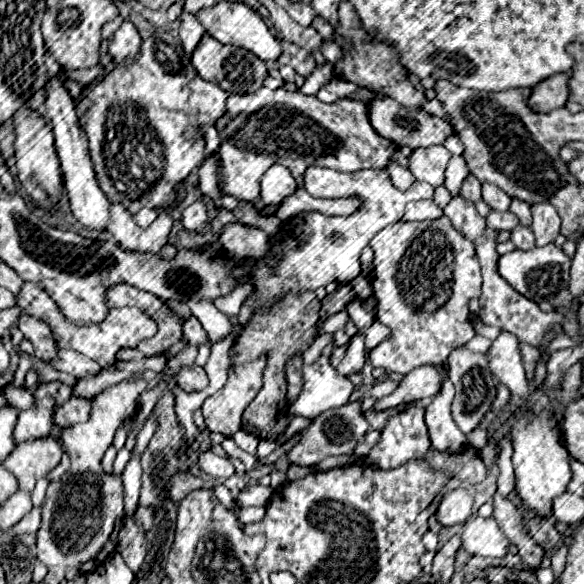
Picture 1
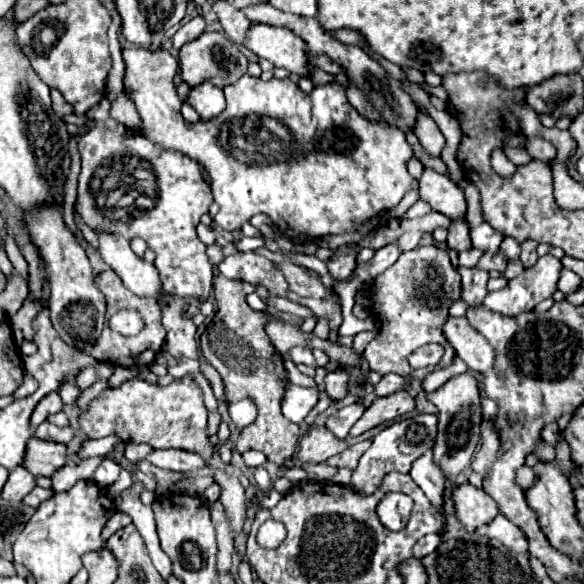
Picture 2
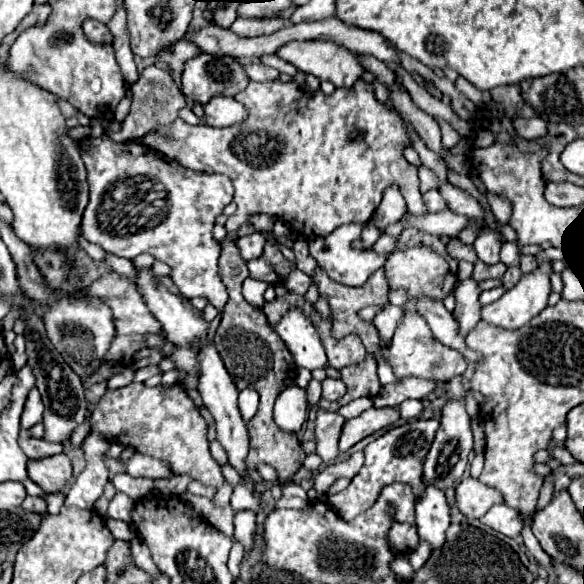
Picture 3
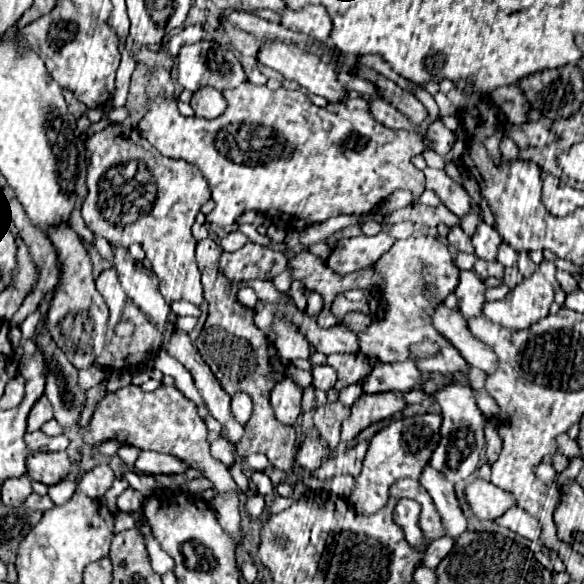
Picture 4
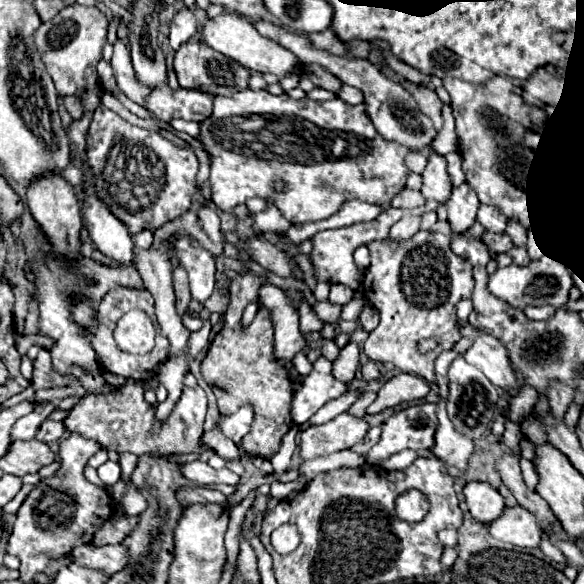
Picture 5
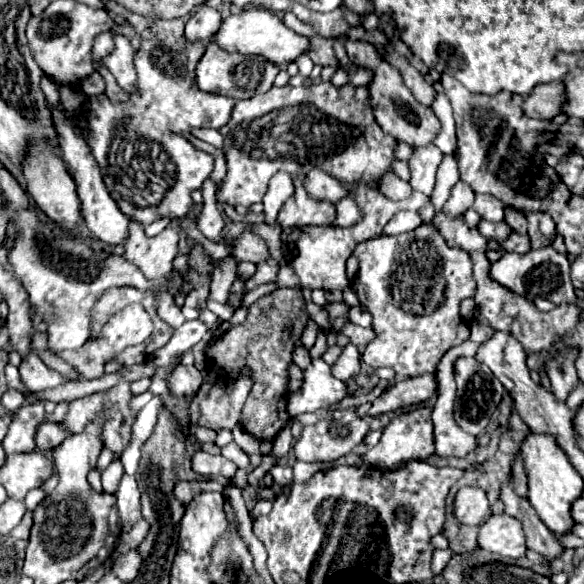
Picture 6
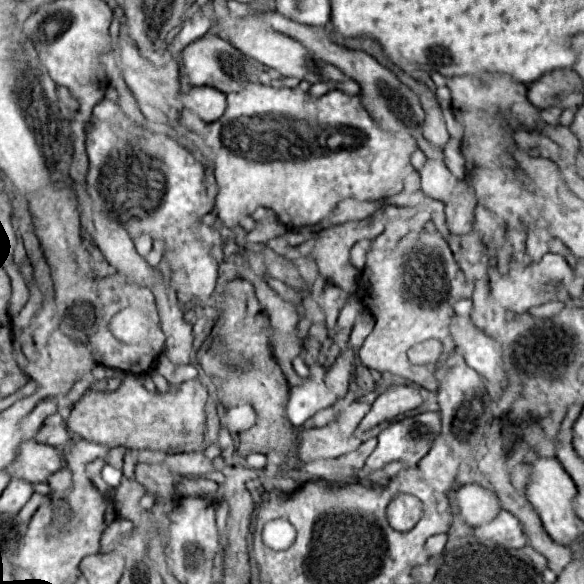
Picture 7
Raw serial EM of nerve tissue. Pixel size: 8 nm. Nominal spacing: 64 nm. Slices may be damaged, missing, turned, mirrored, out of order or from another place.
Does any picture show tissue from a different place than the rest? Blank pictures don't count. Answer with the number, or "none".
none

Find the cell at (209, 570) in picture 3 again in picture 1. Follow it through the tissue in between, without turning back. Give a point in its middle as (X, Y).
(195, 513)

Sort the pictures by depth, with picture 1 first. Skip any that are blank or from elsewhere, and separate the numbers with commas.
1, 6, 5, 7, 2, 4, 3

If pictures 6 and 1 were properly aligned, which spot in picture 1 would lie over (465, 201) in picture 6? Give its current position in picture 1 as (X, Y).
(476, 198)

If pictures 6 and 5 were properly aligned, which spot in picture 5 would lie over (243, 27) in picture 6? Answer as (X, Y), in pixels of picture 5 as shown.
(217, 25)

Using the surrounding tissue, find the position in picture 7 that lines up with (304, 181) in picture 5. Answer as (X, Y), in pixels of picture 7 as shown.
(302, 181)

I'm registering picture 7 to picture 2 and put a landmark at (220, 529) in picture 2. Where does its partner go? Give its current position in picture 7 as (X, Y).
(225, 529)

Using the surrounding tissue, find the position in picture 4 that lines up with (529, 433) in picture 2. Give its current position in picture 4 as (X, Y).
(542, 435)

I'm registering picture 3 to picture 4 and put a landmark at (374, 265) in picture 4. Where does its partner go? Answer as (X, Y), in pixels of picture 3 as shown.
(373, 281)

